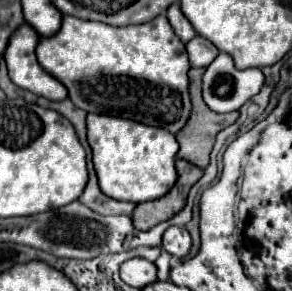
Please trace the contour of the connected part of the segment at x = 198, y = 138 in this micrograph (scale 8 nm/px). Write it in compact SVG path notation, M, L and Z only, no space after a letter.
M201 96L191 98L193 98L193 112L189 116L189 124L185 124L181 132L177 132L179 142L177 156L199 168L205 168L209 164L209 152L213 148L217 132L233 124L239 118L239 112L217 114L203 104Z

